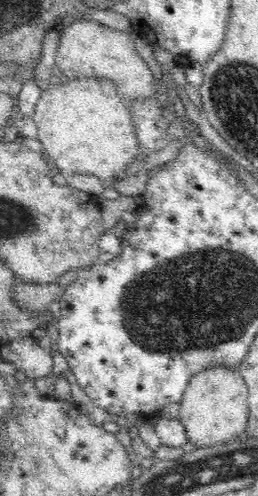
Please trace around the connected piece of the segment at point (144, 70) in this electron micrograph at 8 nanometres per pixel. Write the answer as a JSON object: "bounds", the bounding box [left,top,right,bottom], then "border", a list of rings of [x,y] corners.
{"bounds":[55,17,156,102],"border":[[[78,17],[77,22],[60,34],[59,46],[55,54],[55,66],[62,72],[63,80],[83,80],[86,78],[106,78],[116,84],[120,98],[134,102],[138,98],[156,100],[156,82],[148,64],[138,55],[133,35],[111,27],[103,26],[86,17]]]}

